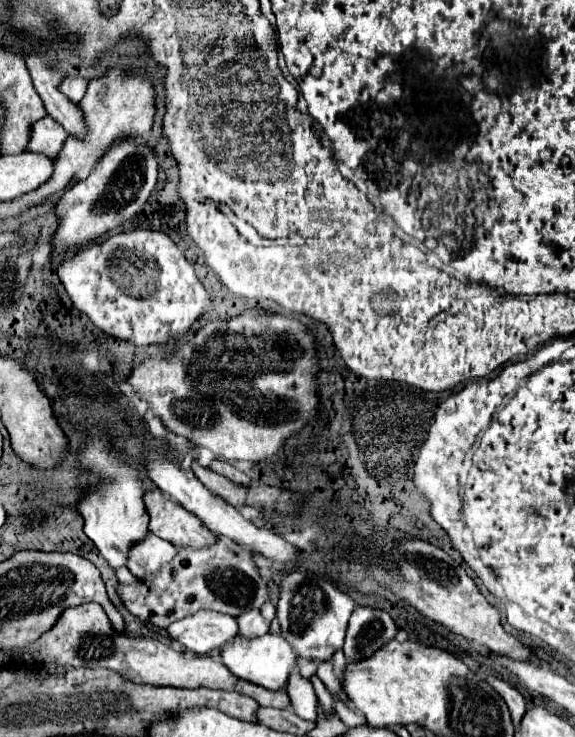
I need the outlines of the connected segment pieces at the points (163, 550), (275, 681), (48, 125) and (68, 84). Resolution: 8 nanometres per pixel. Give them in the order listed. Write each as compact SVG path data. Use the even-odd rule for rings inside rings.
M149 533L147 539L131 547L127 567L137 579L143 579L147 575L157 575L163 563L171 563L171 559L175 557L175 551L177 551L175 545Z
M263 635L259 639L241 639L241 637L235 637L233 643L229 643L223 651L221 651L221 657L223 657L223 663L225 667L237 675L239 679L245 679L245 681L251 681L255 685L261 685L265 689L271 689L271 691L279 691L279 689L285 689L287 687L287 679L291 675L291 671L295 669L297 665L297 655L295 651L291 649L291 645L279 637L279 635Z
M47 115L45 119L39 119L35 127L31 127L31 143L27 143L27 151L39 151L47 157L55 157L65 139L67 131Z
M67 77L59 85L59 91L65 93L65 97L69 97L73 103L79 103L87 91L87 81L83 77Z

